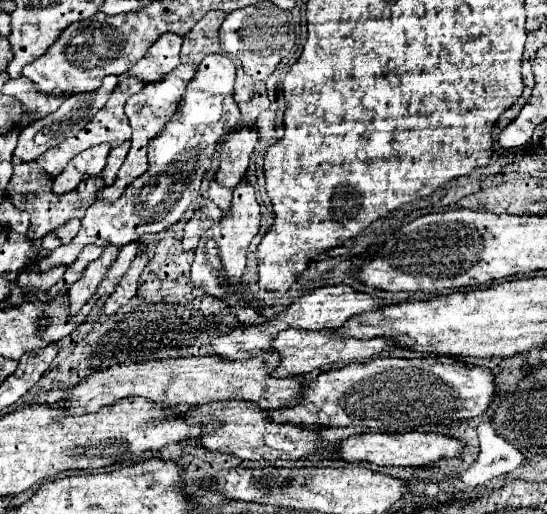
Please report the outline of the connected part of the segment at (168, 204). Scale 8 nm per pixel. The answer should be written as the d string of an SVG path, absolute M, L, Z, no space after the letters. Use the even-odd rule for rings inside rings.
M224 54L206 56L192 82L186 88L186 100L176 110L170 124L150 140L148 172L136 178L116 202L94 202L82 218L82 228L70 244L62 244L50 256L38 260L38 270L50 270L58 264L72 264L84 246L124 246L138 240L142 234L156 234L182 220L184 210L198 198L200 182L212 164L214 148L230 132L238 128L240 110L232 98L236 80L236 66Z

